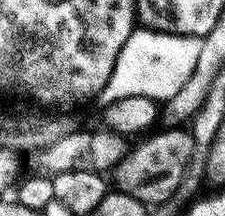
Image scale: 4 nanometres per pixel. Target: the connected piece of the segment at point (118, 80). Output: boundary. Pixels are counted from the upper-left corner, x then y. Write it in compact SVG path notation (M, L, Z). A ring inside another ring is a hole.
M151 30L133 31L131 40L127 40L122 46L114 70L106 86L100 92L99 103L102 102L101 105L107 106L131 96L145 96L157 102L168 101L182 86L186 85L186 80L194 74L202 46L203 39L199 36L175 36L173 32L153 32Z

